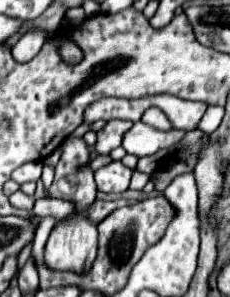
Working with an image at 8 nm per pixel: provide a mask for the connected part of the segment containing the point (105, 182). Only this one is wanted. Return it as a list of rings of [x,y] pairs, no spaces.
[[[116,160],[94,172],[94,178],[96,178],[100,192],[124,192],[124,190],[128,190],[130,176],[132,176],[132,170]]]

